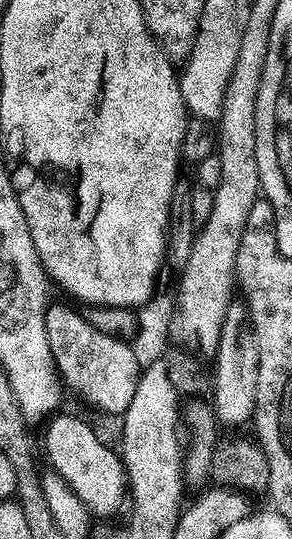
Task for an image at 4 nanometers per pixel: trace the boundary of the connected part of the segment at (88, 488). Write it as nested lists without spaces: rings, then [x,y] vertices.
[[[56,413],[47,420],[48,432],[44,435],[44,451],[48,454],[51,470],[56,471],[78,493],[78,497],[95,516],[112,515],[126,503],[126,476],[117,456],[108,452],[107,447],[96,437],[95,433],[76,415],[60,415]]]

